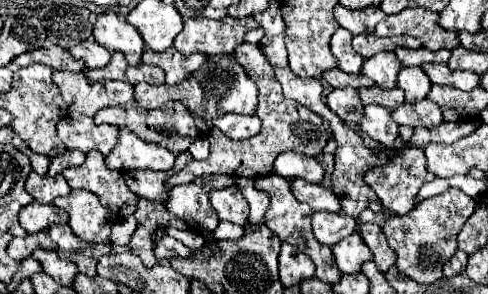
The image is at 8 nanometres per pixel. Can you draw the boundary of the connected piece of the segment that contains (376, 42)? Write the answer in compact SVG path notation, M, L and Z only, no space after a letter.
M377 34L353 36L353 50L357 54L361 54L363 58L369 58L381 50L395 50L399 46L421 48L421 42L417 38L411 38L411 36L389 36L389 38L381 38Z

